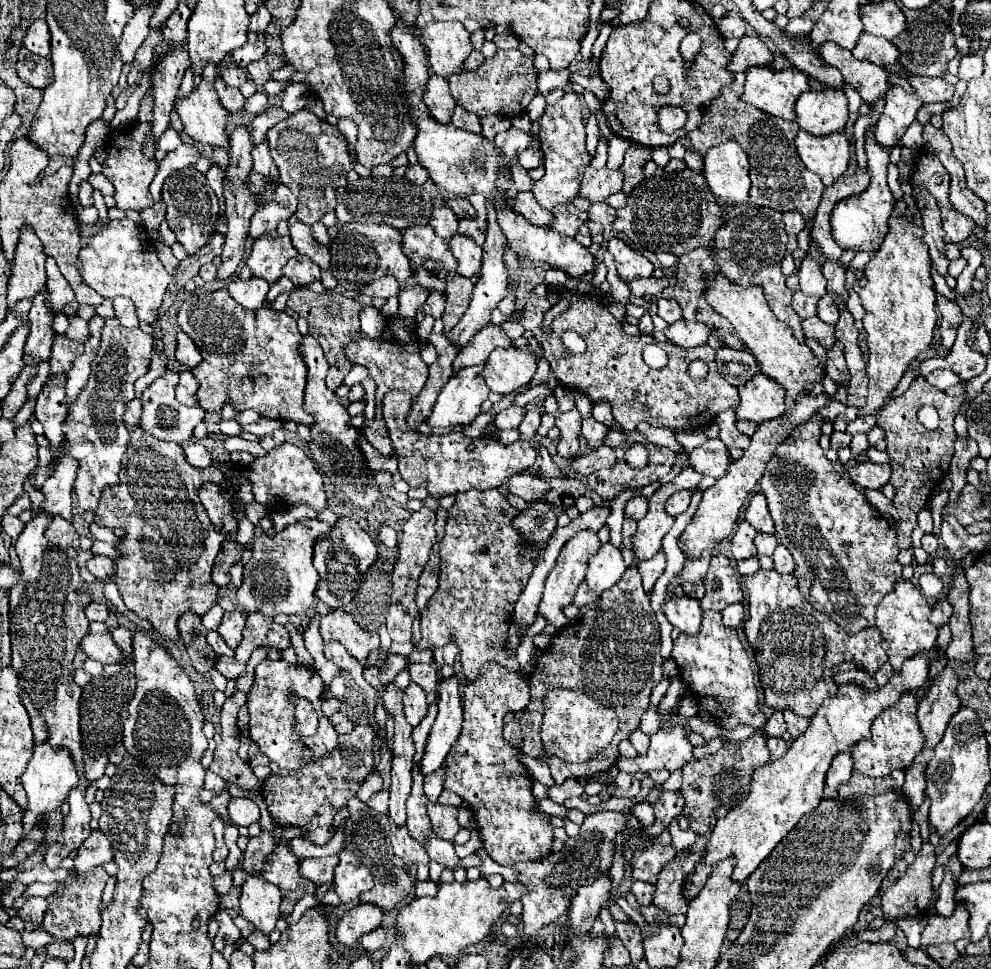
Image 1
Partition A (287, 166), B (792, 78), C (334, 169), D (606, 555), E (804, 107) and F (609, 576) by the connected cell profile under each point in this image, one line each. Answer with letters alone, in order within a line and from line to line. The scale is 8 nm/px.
A C
B
D F
E

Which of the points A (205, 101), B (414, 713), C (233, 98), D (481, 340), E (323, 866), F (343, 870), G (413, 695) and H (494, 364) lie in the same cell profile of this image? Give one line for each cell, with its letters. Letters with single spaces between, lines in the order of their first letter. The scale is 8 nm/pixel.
A
B G
C
D
E
F
H

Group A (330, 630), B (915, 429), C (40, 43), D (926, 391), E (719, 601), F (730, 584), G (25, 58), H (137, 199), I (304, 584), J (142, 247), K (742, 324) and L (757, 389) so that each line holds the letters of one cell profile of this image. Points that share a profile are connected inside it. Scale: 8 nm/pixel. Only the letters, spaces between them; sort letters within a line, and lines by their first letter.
A
B D
C
E F
G
H
I
J
K
L

